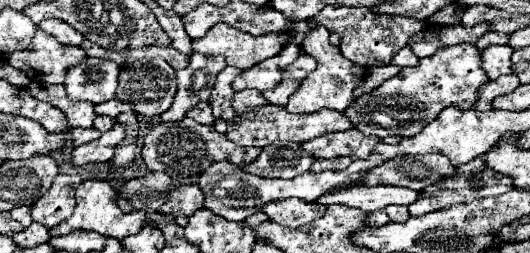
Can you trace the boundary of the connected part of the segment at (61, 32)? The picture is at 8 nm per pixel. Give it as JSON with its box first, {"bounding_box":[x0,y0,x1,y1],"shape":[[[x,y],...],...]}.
{"bounding_box":[38,18,84,46],"shape":[[[56,18],[40,22],[40,24],[38,24],[38,28],[40,28],[40,30],[44,30],[44,32],[48,32],[48,34],[52,34],[60,44],[80,46],[80,42],[84,40],[84,36],[82,36],[80,32],[76,32],[70,24],[62,22],[62,20],[56,20]]]}

